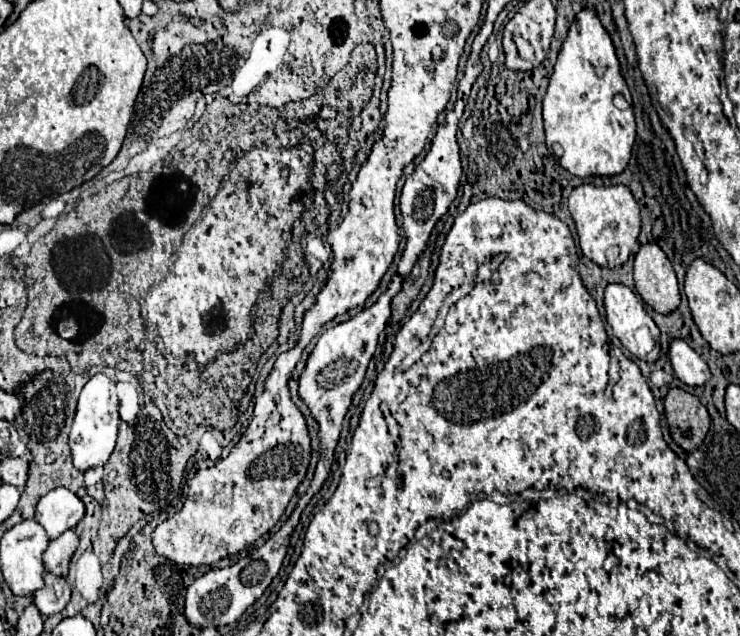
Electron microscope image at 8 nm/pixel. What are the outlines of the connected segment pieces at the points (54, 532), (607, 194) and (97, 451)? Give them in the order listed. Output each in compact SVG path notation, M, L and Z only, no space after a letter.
M55 488L45 494L35 512L35 520L45 528L49 540L55 540L69 528L75 528L77 522L85 516L85 506L77 494L67 488Z
M581 184L569 196L569 212L575 220L583 254L599 266L615 268L627 262L629 254L639 248L637 236L641 232L639 204L631 190L623 184L617 186L595 186Z
M95 374L91 380L83 386L79 402L77 402L77 414L71 426L69 434L69 446L71 446L72 463L77 470L85 472L89 468L105 466L109 460L115 440L117 440L117 428L119 428L119 412L117 412L119 400L115 392L115 382L105 374Z

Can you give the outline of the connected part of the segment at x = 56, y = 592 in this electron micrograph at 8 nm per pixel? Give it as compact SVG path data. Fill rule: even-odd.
M47 572L45 588L33 594L33 604L39 608L43 616L51 616L61 612L69 604L69 598L71 598L71 586L67 584L67 580Z

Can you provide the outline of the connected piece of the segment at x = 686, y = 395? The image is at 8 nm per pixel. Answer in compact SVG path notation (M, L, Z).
M671 388L663 406L675 444L687 452L693 452L703 442L711 425L706 407L697 400L697 396L681 388Z

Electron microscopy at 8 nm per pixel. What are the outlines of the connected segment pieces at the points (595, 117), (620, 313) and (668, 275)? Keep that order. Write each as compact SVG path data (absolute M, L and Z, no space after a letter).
M585 6L575 20L569 26L567 38L563 40L561 52L557 56L549 88L543 100L543 120L545 120L545 136L547 146L561 144L563 156L559 158L559 164L569 170L575 176L587 178L587 176L615 176L623 172L623 166L627 166L631 158L631 148L635 142L635 116L633 110L617 110L613 106L613 96L623 94L629 100L629 88L621 76L621 66L615 54L613 40L609 32L603 28L601 20L597 18L597 12L589 6Z
M607 284L605 288L605 318L613 328L613 334L621 340L621 344L637 356L635 346L635 330L641 326L649 326L651 334L659 334L659 328L647 316L643 302L635 296L635 292L623 284Z
M653 242L643 244L635 254L633 266L639 296L659 314L673 312L681 302L681 294L673 264L665 252Z

